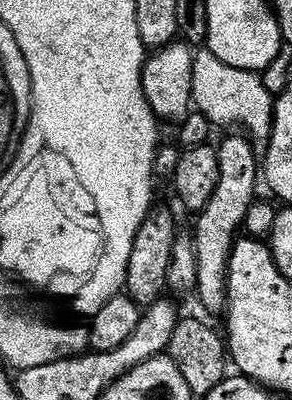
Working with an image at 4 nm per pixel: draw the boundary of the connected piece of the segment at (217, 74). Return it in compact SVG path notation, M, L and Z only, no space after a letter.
M200 48L192 59L191 88L191 101L195 109L204 113L211 125L240 126L258 144L269 139L274 96L265 88L259 73L234 68L216 58L207 48Z

